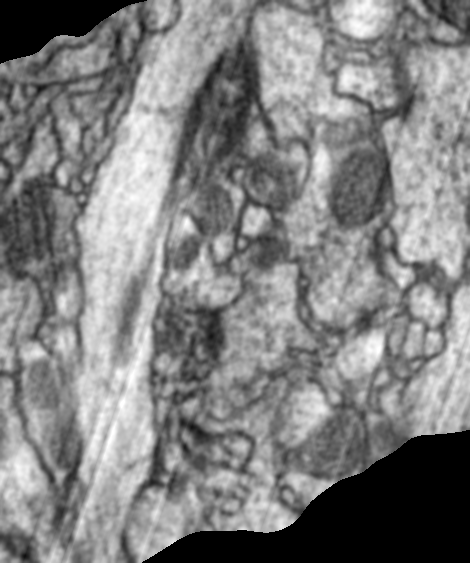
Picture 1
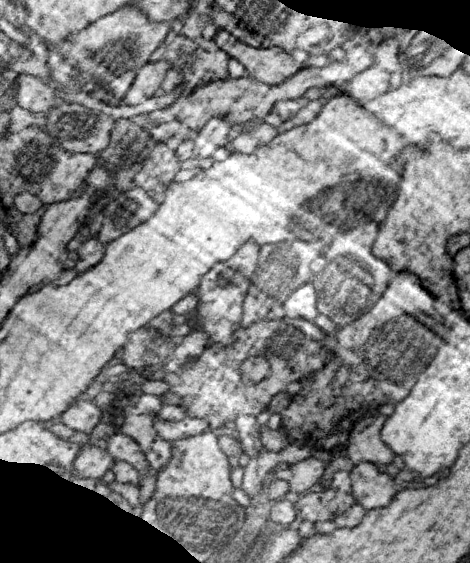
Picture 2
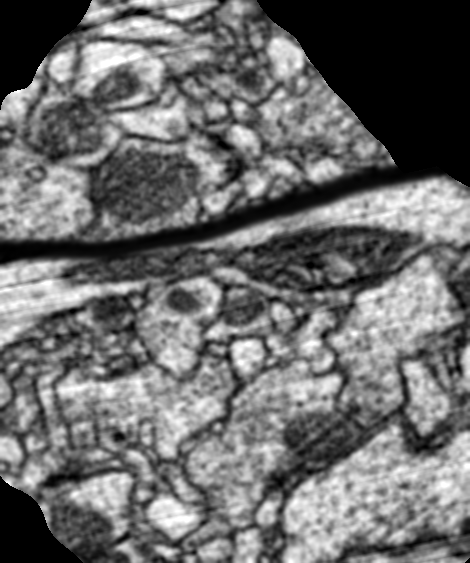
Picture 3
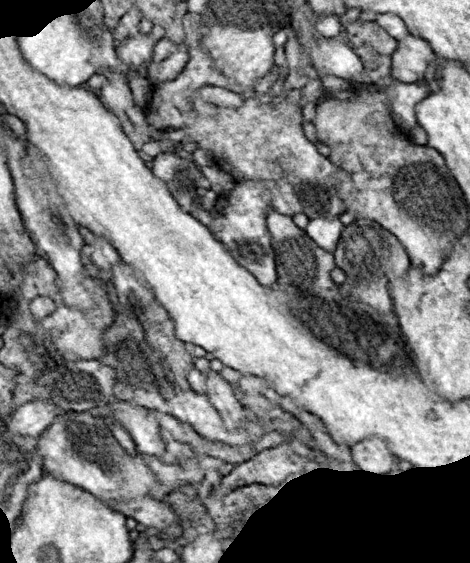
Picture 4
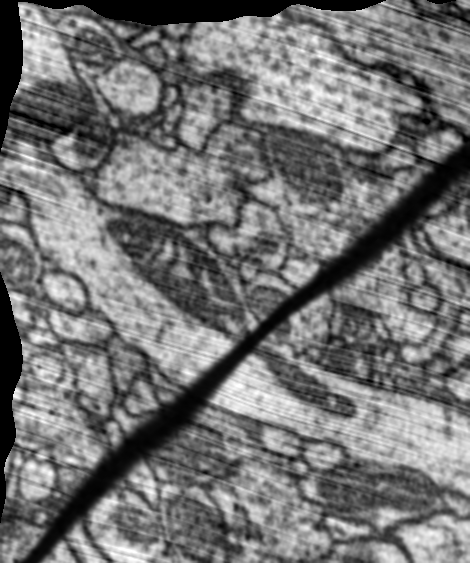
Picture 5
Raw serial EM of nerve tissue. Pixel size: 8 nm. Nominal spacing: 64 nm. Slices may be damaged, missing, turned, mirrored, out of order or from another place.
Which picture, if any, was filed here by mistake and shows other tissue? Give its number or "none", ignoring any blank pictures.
none

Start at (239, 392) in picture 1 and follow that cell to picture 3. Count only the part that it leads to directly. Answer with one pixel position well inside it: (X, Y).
(82, 433)

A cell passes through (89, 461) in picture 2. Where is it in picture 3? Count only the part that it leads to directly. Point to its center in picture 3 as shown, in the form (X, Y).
(8, 448)

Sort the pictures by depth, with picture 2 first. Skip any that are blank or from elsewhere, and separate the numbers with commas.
2, 4, 1, 5, 3

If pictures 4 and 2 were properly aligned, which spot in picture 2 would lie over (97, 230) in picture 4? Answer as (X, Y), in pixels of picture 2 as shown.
(75, 284)

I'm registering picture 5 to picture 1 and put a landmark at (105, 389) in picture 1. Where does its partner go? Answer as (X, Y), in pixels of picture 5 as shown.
(369, 431)

